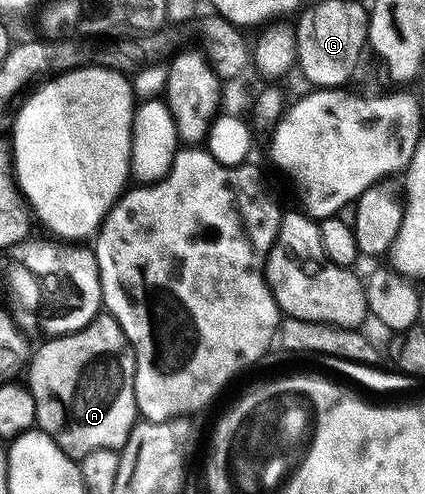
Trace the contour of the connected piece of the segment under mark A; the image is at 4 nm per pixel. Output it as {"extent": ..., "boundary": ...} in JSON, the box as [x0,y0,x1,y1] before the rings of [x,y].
{"extent":[26,313,138,461],"boundary":[[[101,313],[94,316],[88,324],[82,329],[78,329],[69,335],[57,335],[48,337],[43,340],[45,343],[40,348],[31,352],[30,358],[26,364],[26,385],[30,389],[30,393],[34,397],[34,409],[36,410],[36,427],[45,431],[51,439],[57,443],[62,450],[72,459],[79,461],[82,457],[86,457],[86,453],[94,453],[94,449],[110,449],[111,451],[119,451],[122,445],[126,445],[126,437],[130,437],[132,426],[138,422],[138,412],[136,410],[136,394],[134,393],[134,377],[136,376],[136,358],[134,357],[134,349],[130,345],[130,341],[126,337],[126,333],[122,333],[122,325],[118,325],[118,321],[112,315]]]}

